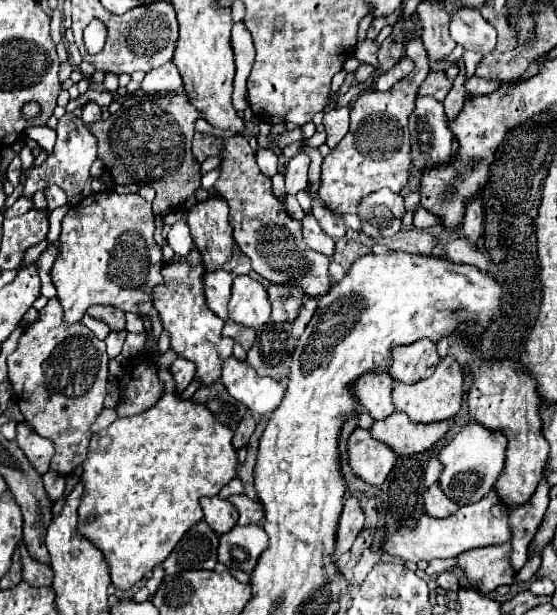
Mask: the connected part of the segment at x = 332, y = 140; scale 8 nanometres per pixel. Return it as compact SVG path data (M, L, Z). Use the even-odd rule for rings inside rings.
M343 106L343 108L327 110L323 126L327 132L329 148L335 148L341 142L341 138L349 132L349 108Z

